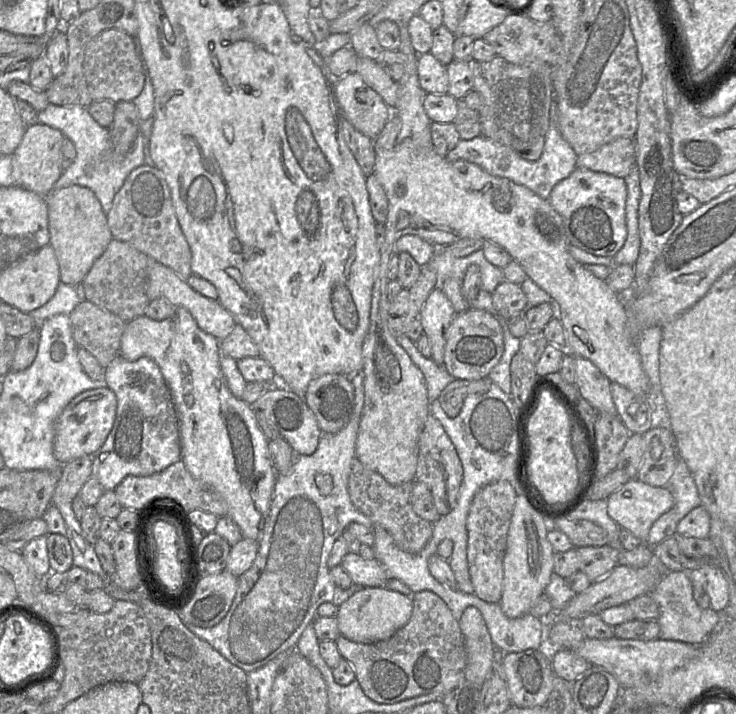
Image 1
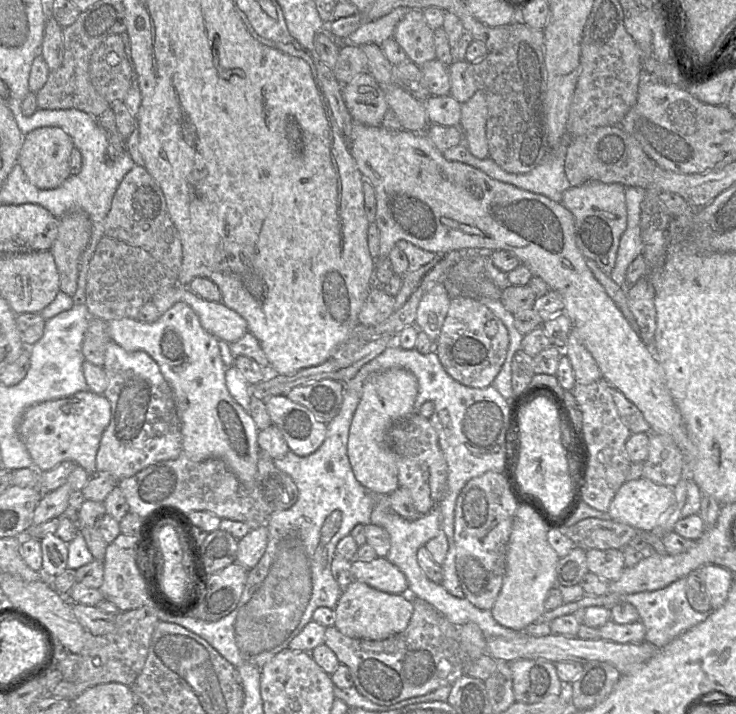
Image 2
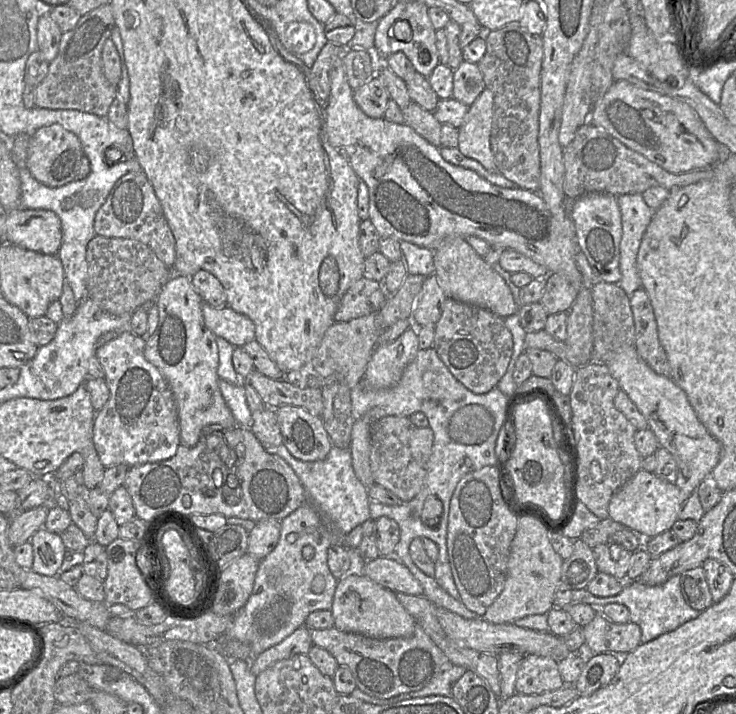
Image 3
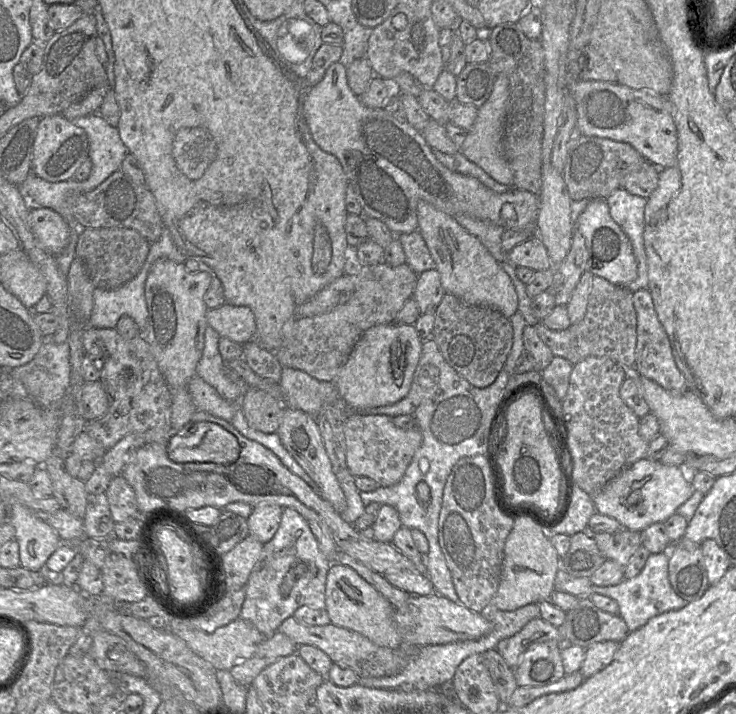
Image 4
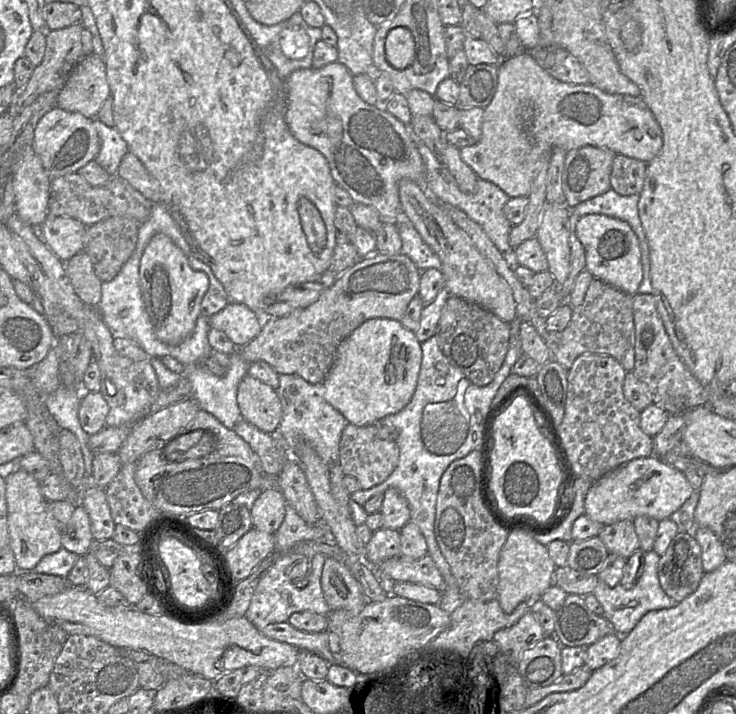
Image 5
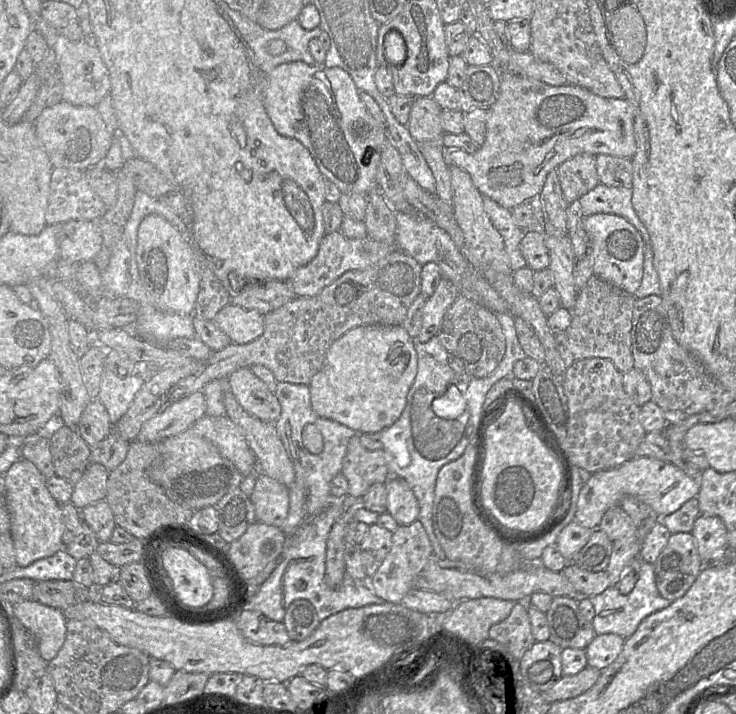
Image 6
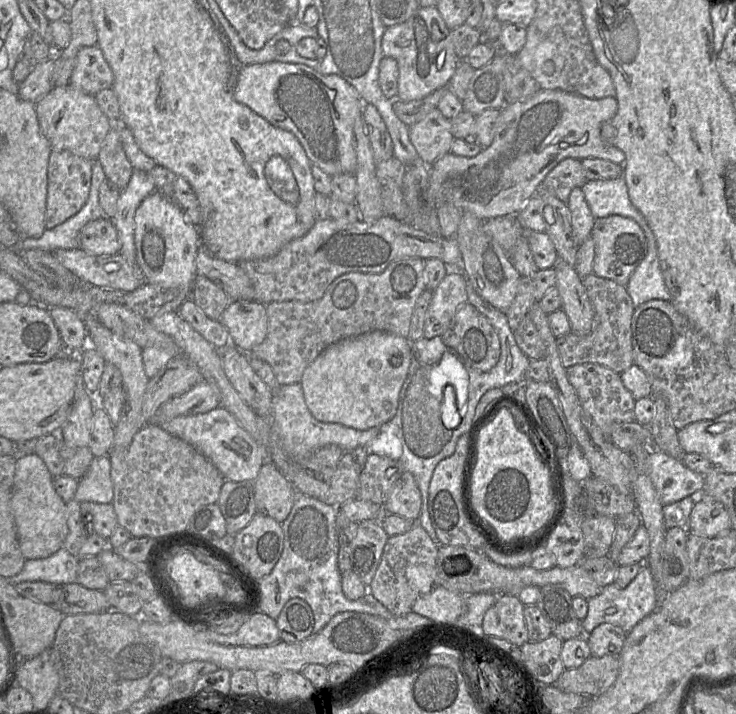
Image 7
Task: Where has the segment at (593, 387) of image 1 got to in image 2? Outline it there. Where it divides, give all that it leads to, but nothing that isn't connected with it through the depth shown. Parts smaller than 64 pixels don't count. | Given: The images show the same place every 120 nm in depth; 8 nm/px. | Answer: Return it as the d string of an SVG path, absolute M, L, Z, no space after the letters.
M570 331L567 344L562 349L571 363L576 383L588 385L603 378L591 353Z

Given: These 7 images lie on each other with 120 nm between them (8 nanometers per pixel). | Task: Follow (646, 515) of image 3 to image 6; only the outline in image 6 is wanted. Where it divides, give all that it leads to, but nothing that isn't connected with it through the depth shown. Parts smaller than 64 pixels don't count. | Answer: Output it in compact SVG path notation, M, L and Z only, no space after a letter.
M633 457L619 466L591 474L580 490L574 521L584 528L597 529L605 512L619 505L625 496L637 497L651 506L659 517L664 517L697 497L699 490L699 478L687 475L673 463L653 457Z

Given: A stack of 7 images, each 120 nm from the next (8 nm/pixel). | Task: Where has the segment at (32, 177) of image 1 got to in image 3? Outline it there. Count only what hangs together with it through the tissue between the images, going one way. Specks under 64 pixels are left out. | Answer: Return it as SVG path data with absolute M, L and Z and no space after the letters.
M59 124L43 126L30 137L27 169L41 184L55 188L75 180L79 161L84 155L80 139Z

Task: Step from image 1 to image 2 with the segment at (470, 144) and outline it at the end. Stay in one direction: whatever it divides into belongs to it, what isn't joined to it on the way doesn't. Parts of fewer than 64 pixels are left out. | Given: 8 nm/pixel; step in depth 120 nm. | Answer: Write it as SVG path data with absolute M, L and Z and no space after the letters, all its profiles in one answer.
M564 135L564 138L560 141L560 143L549 149L546 155L543 157L541 162L530 172L524 174L515 174L509 173L503 170L496 162L494 162L490 157L485 159L479 159L475 157L467 148L464 143L460 143L455 147L449 148L445 150L442 154L443 157L448 161L458 161L465 164L468 164L474 168L477 168L487 174L489 177L505 182L511 185L514 185L520 189L530 191L536 194L542 194L549 199L555 202L561 202L562 196L565 190L571 187L566 174L565 174L565 158L567 153L569 143L569 135Z

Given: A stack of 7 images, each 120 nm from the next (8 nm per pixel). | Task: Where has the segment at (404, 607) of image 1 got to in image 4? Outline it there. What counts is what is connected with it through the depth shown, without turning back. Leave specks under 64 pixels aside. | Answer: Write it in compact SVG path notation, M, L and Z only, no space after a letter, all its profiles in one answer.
M331 564L325 583L325 604L331 624L359 633L381 647L397 649L403 643L394 624L395 607L350 567Z

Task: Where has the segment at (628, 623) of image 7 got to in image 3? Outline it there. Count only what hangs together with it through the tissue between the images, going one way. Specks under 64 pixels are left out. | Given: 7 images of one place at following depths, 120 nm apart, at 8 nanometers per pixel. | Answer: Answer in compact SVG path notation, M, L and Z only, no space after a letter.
M680 575L669 578L665 583L648 586L640 581L625 581L622 591L615 596L596 597L589 595L581 601L601 609L611 603L625 605L630 612L630 622L636 623L641 629L641 643L647 643L658 636L673 631L682 624L697 618L701 611L691 608L684 600L680 587Z

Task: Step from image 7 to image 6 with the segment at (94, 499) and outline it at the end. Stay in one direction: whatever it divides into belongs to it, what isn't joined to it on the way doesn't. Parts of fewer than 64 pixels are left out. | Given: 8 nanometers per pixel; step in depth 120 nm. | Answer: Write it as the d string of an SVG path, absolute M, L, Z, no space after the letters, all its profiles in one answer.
M91 462L79 481L73 485L70 502L82 510L92 503L105 500L109 474L103 465Z

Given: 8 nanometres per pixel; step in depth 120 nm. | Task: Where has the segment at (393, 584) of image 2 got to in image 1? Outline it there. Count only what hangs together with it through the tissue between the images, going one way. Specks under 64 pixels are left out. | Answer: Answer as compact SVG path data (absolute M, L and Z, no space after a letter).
M347 553L340 565L356 585L382 587L388 581L385 570L375 558L365 560L358 554Z

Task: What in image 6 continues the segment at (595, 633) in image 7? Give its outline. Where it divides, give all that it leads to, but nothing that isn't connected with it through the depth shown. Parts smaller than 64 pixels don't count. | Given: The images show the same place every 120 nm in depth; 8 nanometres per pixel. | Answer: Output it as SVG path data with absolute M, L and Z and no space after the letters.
M617 634L596 635L586 647L587 665L604 670L611 665L623 650L625 640Z

